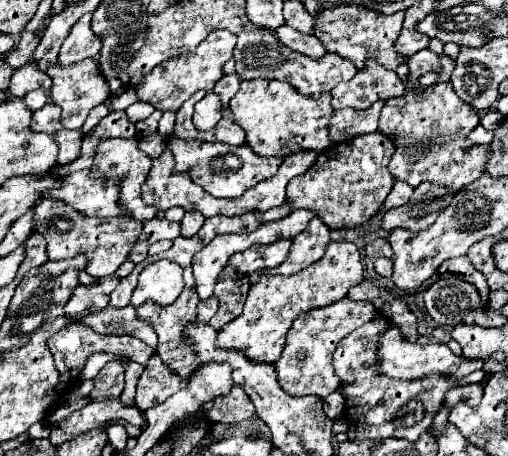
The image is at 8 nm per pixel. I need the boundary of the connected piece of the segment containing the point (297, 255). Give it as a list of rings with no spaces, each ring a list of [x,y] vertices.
[[[314,217],[308,223],[308,227],[300,235],[294,237],[288,259],[282,265],[274,267],[270,273],[290,275],[300,269],[306,269],[308,265],[312,265],[324,255],[324,247],[328,241],[330,241],[330,229],[322,223],[322,219]]]

